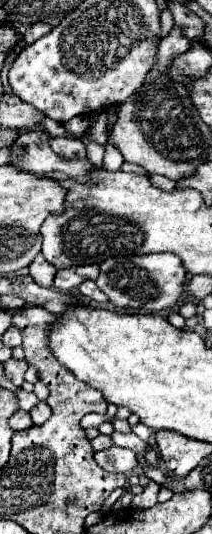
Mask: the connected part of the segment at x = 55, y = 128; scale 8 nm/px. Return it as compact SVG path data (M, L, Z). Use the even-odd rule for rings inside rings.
M45 118L42 122L42 126L45 129L45 131L50 133L49 135L51 137L59 137L59 136L63 137L64 135L65 137L70 137L70 138L77 137L77 135L72 135L68 133L63 124L60 124L50 118Z

